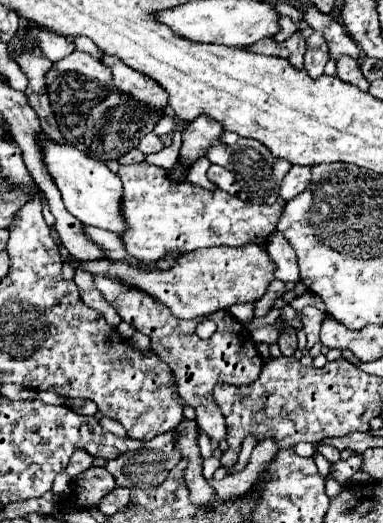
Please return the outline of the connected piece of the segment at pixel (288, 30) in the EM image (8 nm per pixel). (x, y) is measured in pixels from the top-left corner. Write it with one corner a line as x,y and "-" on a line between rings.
281,16
279,24
281,24
281,32
275,36
275,40
277,40
277,42
285,42
285,40
289,40
289,38
299,30
299,28
297,28
297,24
293,24
287,16

